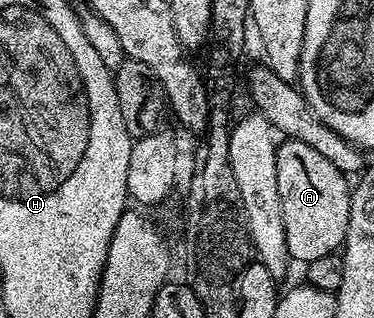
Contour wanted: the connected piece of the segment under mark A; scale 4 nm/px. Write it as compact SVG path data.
M289 139L278 147L278 190L284 207L284 231L288 251L295 262L309 263L320 255L339 252L343 248L348 219L352 185L347 174L342 173L320 151Z

